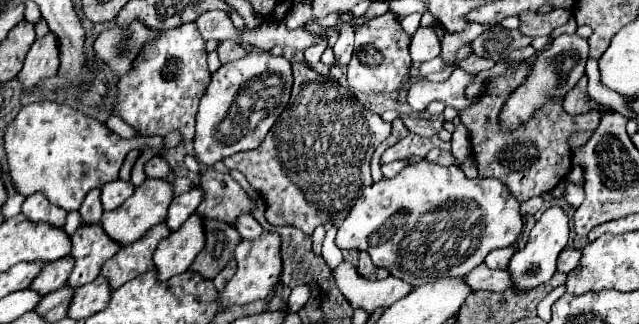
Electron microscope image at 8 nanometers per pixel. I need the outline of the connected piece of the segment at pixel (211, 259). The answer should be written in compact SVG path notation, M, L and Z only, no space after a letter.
M204 219L204 231L206 247L198 253L190 269L208 279L214 279L228 265L228 261L234 259L234 249L242 241L242 237L234 227L224 225L222 221Z

